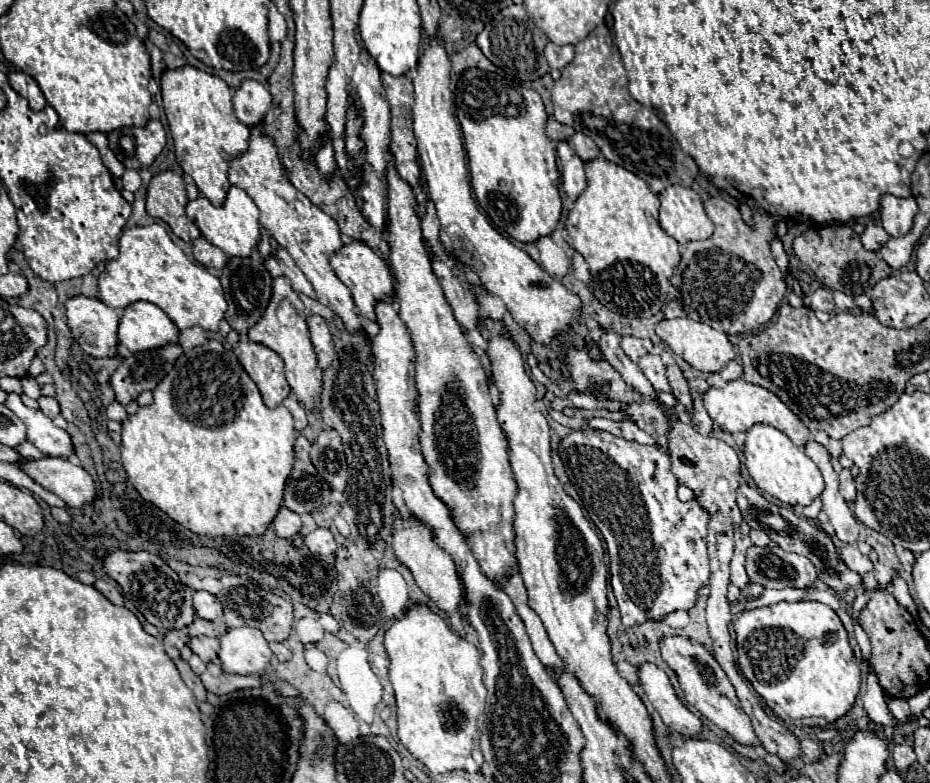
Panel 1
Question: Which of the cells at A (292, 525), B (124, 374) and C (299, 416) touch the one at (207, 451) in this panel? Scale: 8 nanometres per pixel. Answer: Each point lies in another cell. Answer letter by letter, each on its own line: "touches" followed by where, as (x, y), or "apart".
A: touches (274, 516)
B: touches (167, 372)
C: touches (292, 417)

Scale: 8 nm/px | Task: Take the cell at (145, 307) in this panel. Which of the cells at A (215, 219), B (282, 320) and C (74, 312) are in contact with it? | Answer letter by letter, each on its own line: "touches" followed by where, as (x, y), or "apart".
A: apart
B: apart
C: touches (117, 330)

